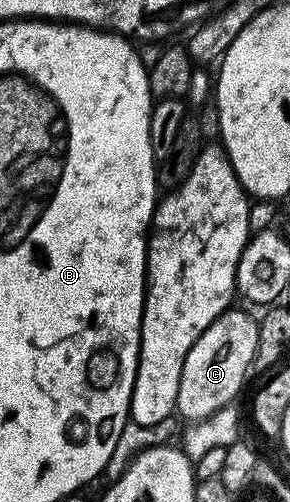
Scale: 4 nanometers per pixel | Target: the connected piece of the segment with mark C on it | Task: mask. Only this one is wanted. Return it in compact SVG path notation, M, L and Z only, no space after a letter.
M231 308L212 320L192 344L180 376L177 413L191 423L210 419L217 410L231 405L242 390L242 381L250 374L250 365L258 347L258 322L250 314Z

